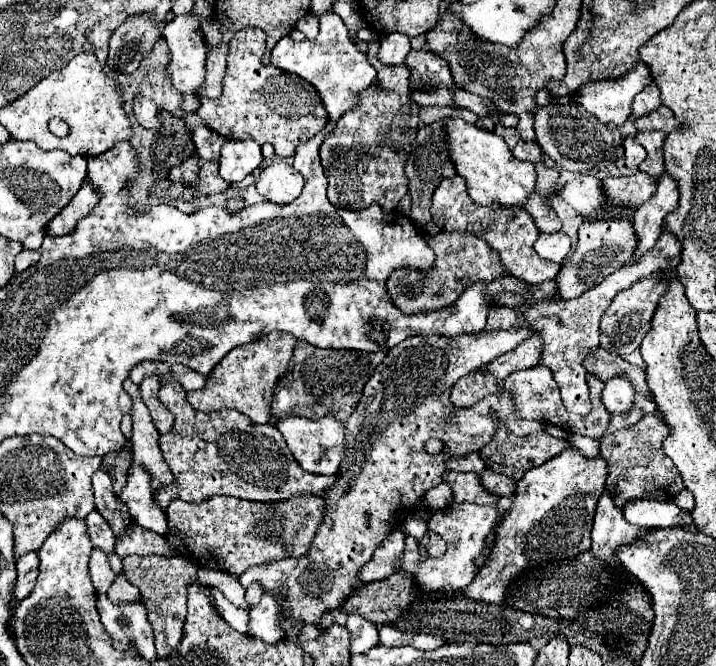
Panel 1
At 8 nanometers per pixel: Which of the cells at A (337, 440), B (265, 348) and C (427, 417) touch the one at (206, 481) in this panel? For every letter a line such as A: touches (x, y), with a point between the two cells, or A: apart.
A: touches (293, 455)
B: touches (223, 409)
C: touches (335, 483)

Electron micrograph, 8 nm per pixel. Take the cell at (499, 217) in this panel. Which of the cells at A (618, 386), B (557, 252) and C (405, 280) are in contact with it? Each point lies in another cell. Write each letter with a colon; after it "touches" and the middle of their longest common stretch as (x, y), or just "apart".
A: apart
B: touches (540, 256)
C: touches (484, 241)

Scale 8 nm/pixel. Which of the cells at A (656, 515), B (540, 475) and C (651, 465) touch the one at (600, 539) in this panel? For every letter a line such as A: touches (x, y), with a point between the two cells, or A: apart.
A: touches (629, 521)
B: touches (593, 518)
C: touches (613, 499)

